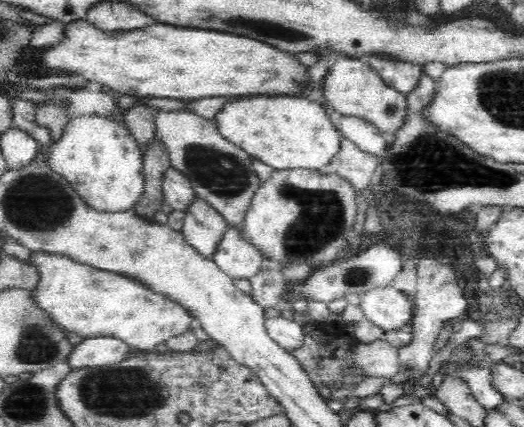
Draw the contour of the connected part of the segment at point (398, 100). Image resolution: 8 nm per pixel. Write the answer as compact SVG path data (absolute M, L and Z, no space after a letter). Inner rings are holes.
M347 57L333 59L333 66L325 76L323 93L331 106L342 115L365 119L374 124L384 135L399 130L408 114L407 96L387 86L372 63L365 59L351 60Z

